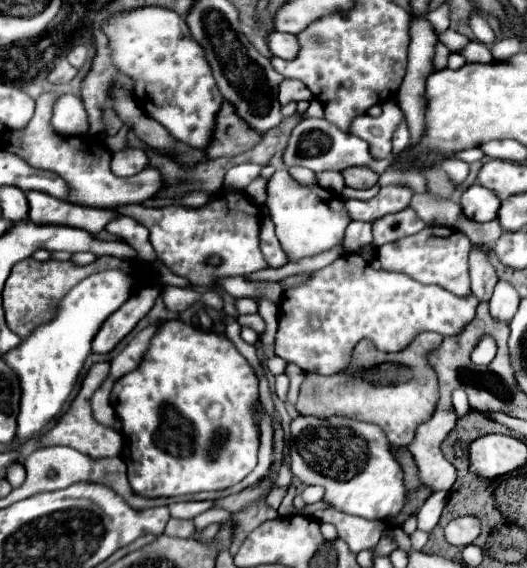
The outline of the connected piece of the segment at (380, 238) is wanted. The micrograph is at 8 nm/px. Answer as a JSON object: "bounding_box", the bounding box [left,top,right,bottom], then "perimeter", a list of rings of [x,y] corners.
{"bounding_box":[373,207,425,247],"perimeter":[[[411,207],[393,215],[383,215],[381,219],[373,221],[373,245],[381,247],[385,243],[415,235],[423,227],[425,223],[417,217],[417,213]]]}

